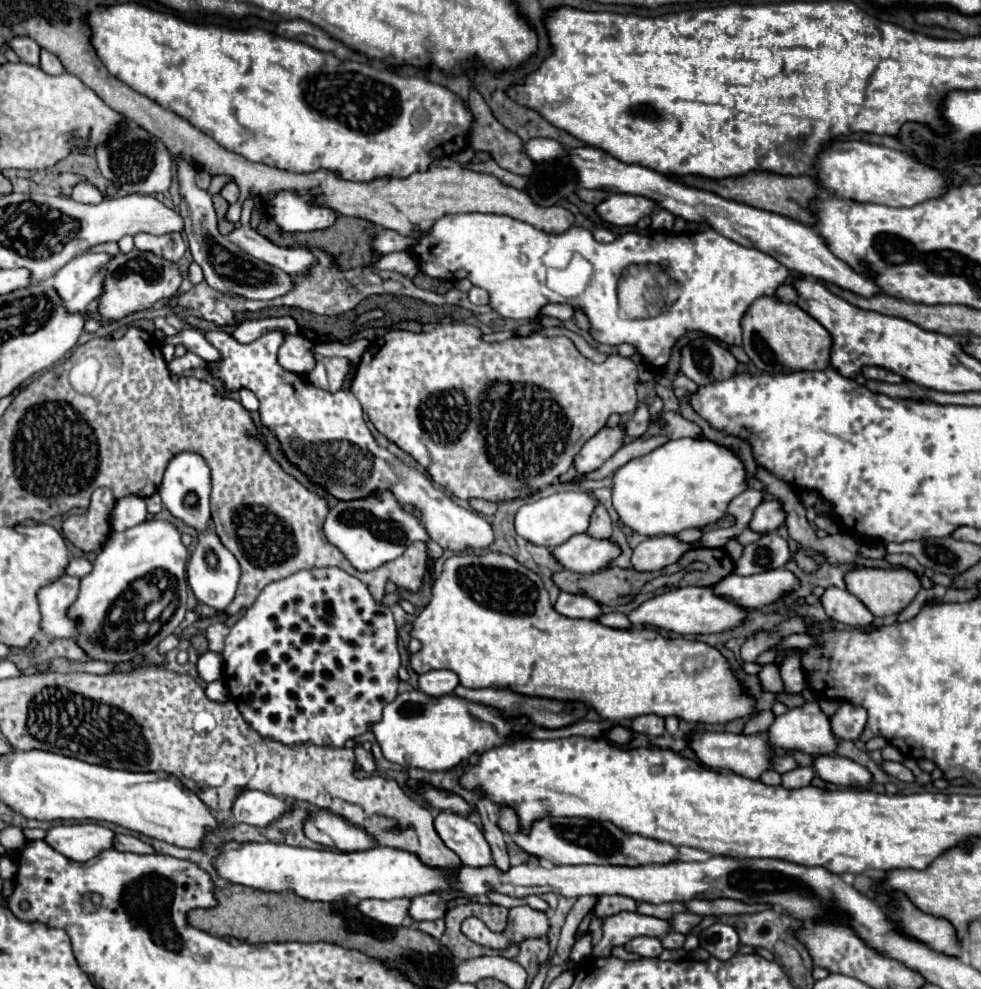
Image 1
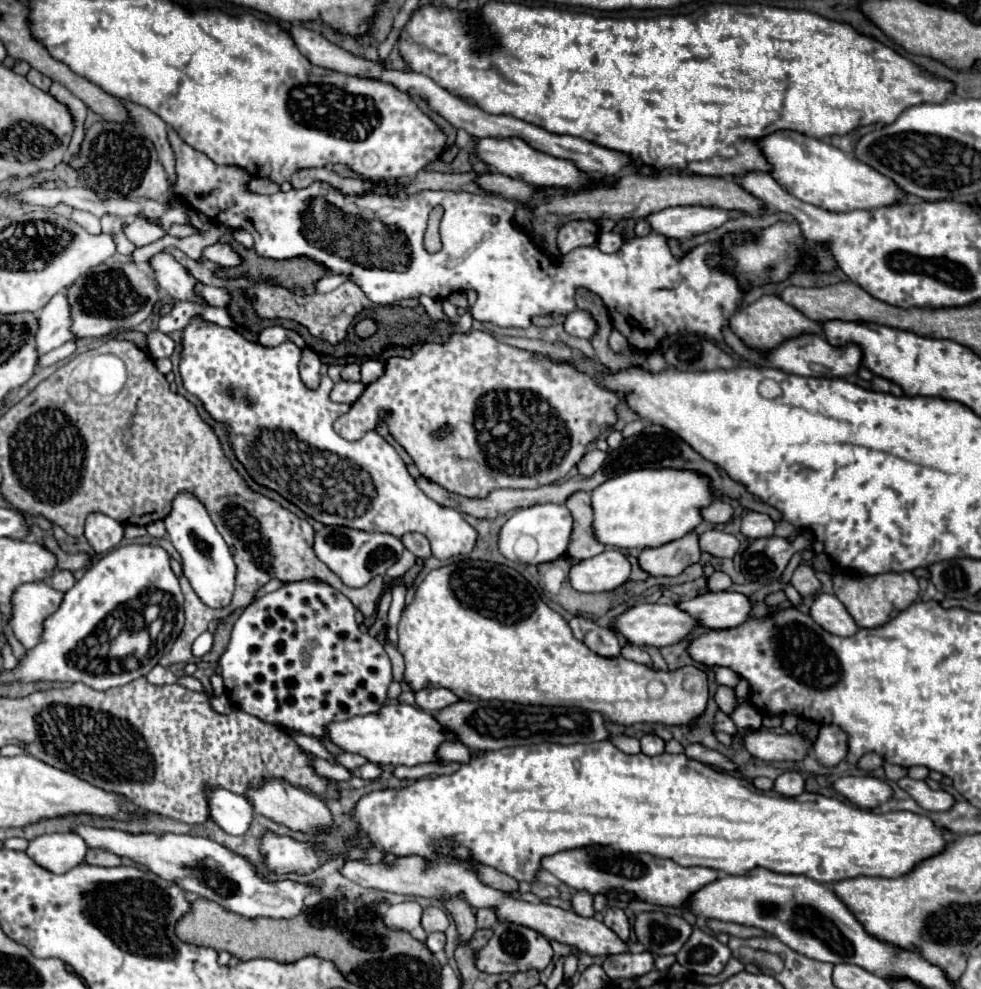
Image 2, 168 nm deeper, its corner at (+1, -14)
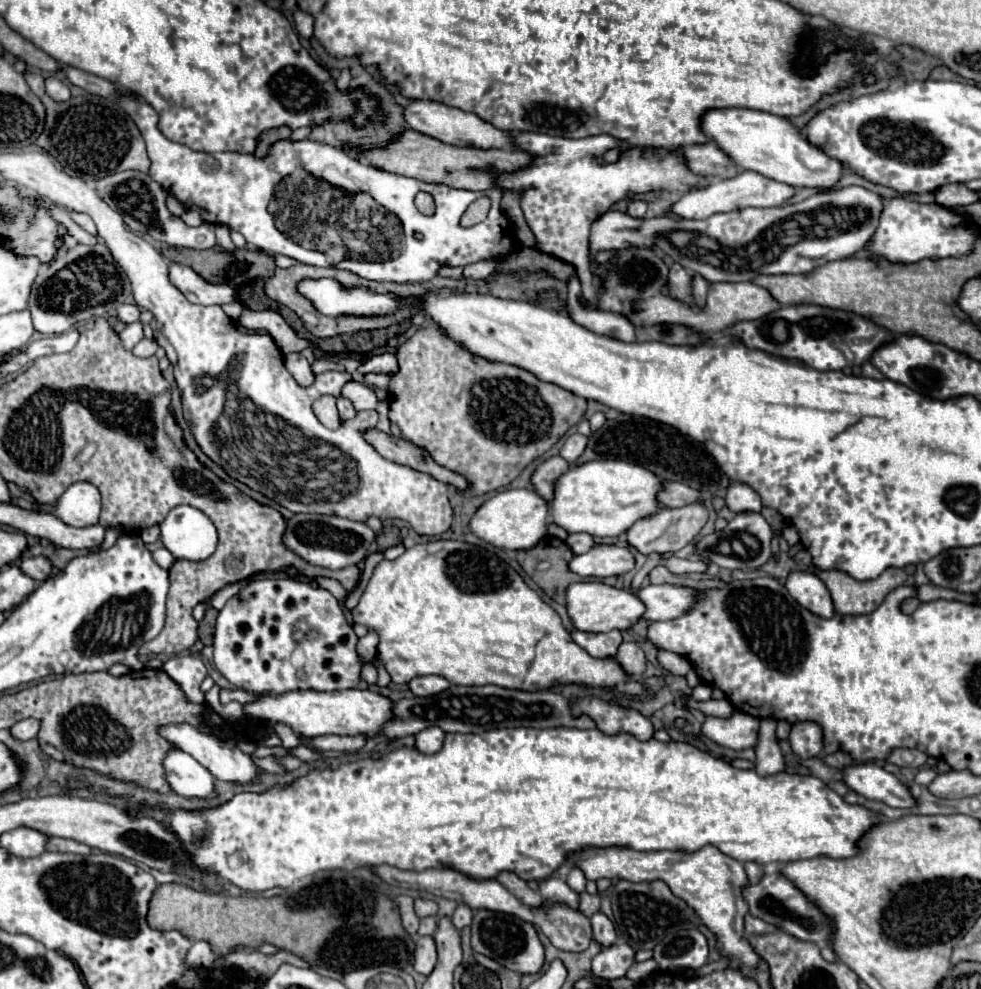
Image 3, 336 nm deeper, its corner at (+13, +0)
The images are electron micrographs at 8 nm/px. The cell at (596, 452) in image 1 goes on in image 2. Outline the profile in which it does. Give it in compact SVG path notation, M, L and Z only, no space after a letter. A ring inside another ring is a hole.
M591 448L591 450L581 458L581 462L577 464L579 474L581 474L581 476L593 476L593 474L603 466L605 458L607 458L607 452L601 452L601 450L597 450L597 448Z

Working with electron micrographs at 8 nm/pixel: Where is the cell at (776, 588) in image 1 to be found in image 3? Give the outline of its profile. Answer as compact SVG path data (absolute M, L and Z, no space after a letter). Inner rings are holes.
M645 586L635 592L635 596L645 604L643 620L671 620L685 614L695 600L697 590L687 586Z

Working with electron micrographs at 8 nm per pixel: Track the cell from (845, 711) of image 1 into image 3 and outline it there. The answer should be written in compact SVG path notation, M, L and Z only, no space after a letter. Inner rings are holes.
M797 722L791 726L789 744L795 756L815 758L823 750L823 734L815 722Z

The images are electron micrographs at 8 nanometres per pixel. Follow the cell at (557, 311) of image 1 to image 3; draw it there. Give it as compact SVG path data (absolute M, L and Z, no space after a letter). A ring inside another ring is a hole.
M573 274L569 278L569 294L567 294L569 316L573 322L585 326L595 334L619 338L621 342L635 342L635 328L625 316L615 312L593 312L583 308L579 304L579 292L581 292L581 284L577 280L577 274Z

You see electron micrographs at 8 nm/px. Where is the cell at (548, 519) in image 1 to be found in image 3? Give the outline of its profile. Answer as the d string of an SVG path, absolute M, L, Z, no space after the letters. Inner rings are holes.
M505 490L505 492L497 492L477 508L473 518L469 520L469 530L477 538L497 548L529 550L545 536L547 516L549 516L547 500L537 496L533 490Z

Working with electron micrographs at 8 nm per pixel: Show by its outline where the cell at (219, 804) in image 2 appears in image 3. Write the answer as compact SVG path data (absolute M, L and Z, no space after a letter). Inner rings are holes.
M173 748L167 752L167 758L163 760L167 784L173 792L187 796L187 798L211 798L215 796L213 784L215 778L211 772L201 766L191 754L185 754L179 748Z

